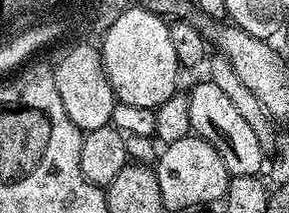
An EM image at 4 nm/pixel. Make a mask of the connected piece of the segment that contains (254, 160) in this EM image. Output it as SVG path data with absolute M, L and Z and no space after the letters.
M211 82L196 84L192 92L187 93L190 106L190 126L195 135L202 137L214 150L218 150L218 158L226 166L229 177L233 176L260 176L266 154L258 144L257 135L253 127L238 114L237 107L218 90L218 86Z

